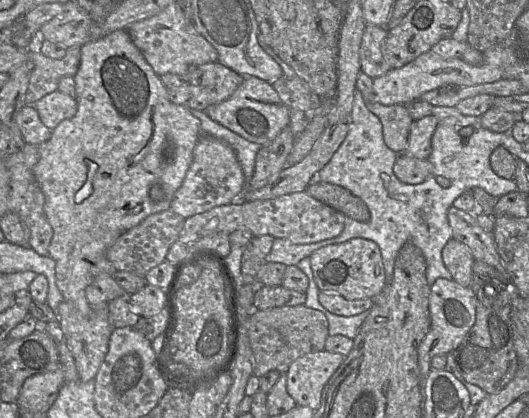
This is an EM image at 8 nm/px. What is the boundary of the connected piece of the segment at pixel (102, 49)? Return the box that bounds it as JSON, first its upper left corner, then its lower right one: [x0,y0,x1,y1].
[33,30,202,317]

